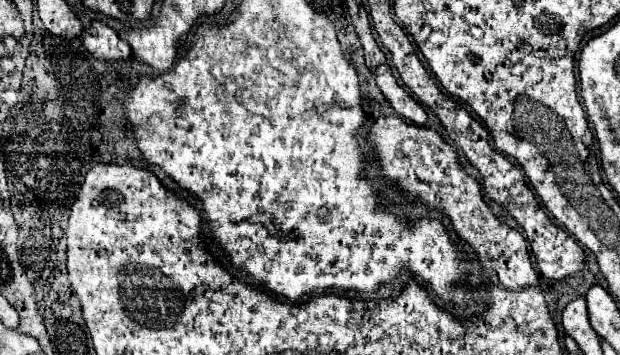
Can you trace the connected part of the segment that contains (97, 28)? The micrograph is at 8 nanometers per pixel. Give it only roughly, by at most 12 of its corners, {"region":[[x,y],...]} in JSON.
{"region":[[92,21],[80,35],[100,61],[128,61],[130,47],[114,29]]}

